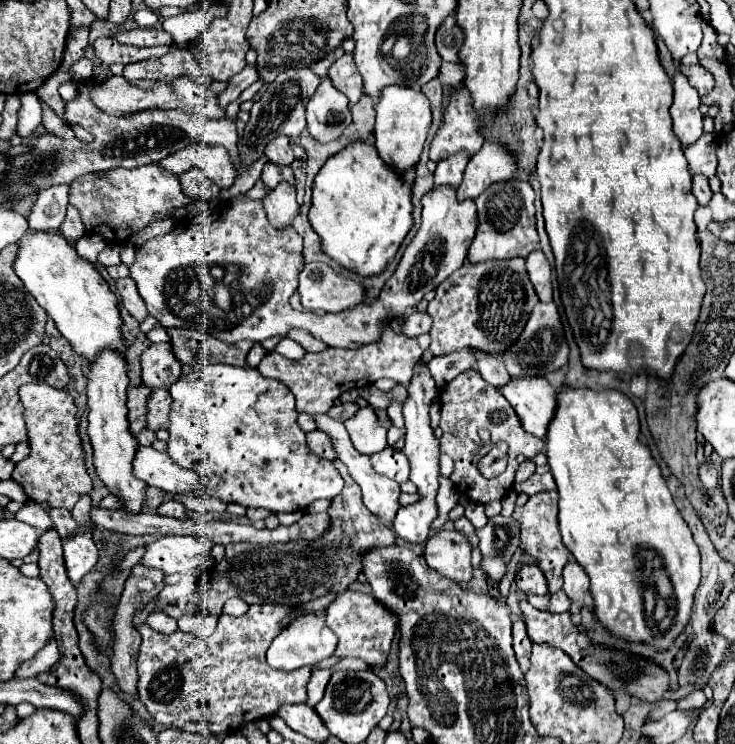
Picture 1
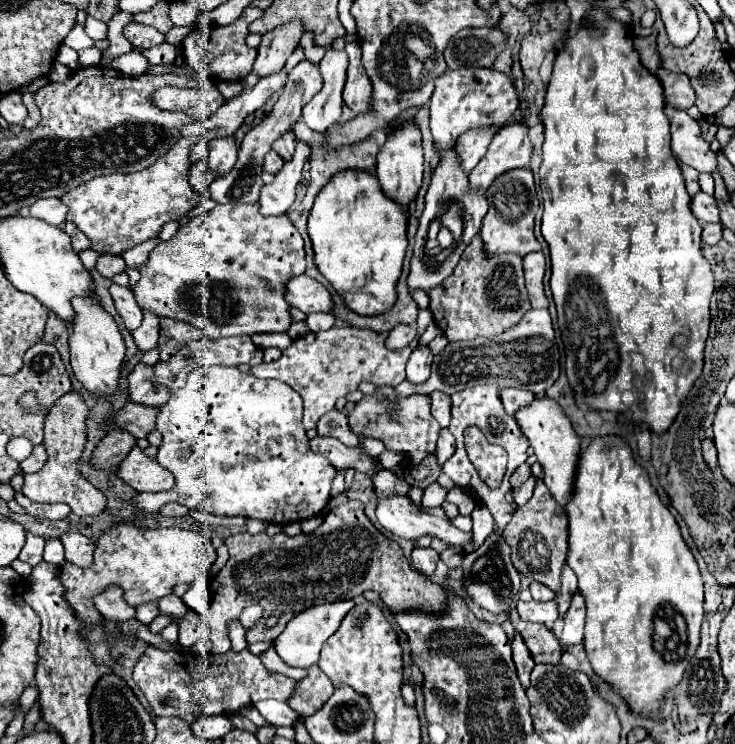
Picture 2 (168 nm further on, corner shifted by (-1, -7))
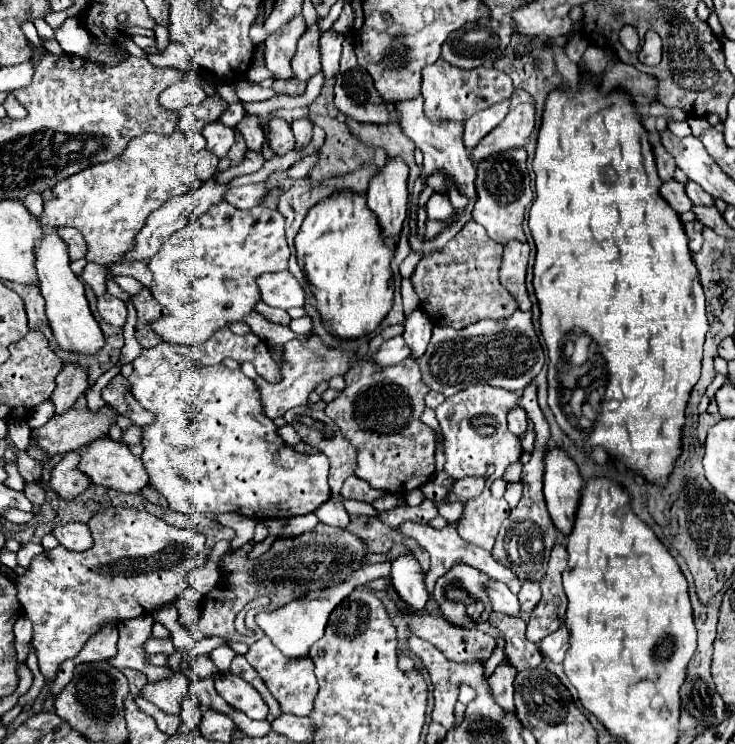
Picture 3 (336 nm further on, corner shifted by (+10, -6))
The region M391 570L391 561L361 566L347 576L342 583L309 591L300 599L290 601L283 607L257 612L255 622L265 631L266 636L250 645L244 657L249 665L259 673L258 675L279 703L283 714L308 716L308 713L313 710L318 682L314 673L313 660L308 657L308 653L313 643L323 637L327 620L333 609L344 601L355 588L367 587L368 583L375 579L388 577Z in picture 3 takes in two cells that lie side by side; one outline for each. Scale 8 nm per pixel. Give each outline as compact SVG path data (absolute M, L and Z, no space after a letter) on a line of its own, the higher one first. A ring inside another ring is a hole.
M385 561L371 566L361 566L345 578L345 581L333 586L318 588L307 592L300 599L286 603L283 607L270 608L257 612L255 622L265 631L265 635L271 639L275 647L285 656L302 657L308 655L313 643L319 641L326 629L327 620L333 609L344 601L355 588L367 587L368 583L380 577L388 577L392 570L392 562Z
M264 636L250 645L245 653L245 659L249 665L259 673L274 699L279 703L283 714L296 716L308 716L313 710L313 703L318 692L318 682L314 673L313 660L308 655L302 657L289 657L283 655L278 647L275 647L269 637Z

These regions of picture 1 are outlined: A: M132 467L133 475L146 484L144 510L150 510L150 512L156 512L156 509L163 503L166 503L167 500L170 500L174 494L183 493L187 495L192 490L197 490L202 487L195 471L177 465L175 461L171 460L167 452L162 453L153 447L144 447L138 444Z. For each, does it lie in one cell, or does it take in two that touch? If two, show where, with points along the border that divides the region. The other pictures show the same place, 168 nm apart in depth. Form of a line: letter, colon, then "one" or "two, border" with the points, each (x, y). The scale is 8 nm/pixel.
A: two, border (146, 485), (151, 484), (174, 493)

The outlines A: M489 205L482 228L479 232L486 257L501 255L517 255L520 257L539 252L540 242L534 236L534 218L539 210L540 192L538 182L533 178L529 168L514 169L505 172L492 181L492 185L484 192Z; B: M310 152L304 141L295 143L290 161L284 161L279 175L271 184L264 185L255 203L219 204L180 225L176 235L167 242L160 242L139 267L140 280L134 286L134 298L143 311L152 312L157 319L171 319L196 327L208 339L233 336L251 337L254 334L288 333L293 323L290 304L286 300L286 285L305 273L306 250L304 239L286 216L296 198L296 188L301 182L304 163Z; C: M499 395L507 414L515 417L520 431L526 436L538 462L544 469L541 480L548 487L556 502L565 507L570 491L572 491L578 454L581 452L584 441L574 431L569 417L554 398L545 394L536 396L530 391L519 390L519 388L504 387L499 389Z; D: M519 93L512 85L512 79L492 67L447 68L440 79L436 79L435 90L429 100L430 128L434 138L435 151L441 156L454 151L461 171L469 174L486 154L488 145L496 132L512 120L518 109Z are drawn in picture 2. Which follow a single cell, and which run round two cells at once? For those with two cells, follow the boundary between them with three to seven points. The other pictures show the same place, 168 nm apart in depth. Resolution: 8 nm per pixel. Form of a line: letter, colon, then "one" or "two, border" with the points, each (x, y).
A: one
B: two, border (258, 202), (259, 211), (264, 216), (285, 215)
C: two, border (536, 396), (521, 405), (514, 412), (515, 416)
D: two, border (498, 129), (495, 126), (489, 126), (466, 131), (455, 142), (452, 147), (453, 150)

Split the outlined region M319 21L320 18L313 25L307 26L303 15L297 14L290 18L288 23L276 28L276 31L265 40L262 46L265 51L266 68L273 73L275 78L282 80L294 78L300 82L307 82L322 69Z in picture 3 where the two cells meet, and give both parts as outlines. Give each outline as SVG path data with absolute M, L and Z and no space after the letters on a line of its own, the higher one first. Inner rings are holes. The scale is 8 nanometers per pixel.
M297 14L270 34L264 44L266 68L275 78L287 80L294 78L292 59L298 40L307 27L303 15Z
M318 18L313 25L305 28L303 35L298 40L297 49L292 59L292 69L294 79L300 82L307 82L313 75L322 69L320 62L320 38L321 29L319 28Z

